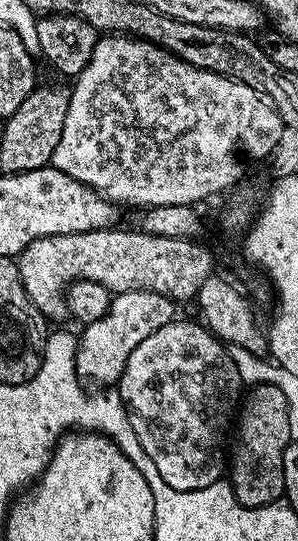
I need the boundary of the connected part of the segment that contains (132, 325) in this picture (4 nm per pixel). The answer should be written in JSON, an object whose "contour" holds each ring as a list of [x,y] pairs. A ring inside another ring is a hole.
{"contour":[[[130,290],[124,294],[115,294],[111,299],[111,306],[108,308],[107,314],[101,316],[99,320],[84,325],[81,330],[83,334],[78,335],[79,347],[75,357],[75,367],[80,379],[87,384],[96,382],[95,386],[99,388],[107,388],[118,383],[129,356],[133,356],[133,348],[137,348],[137,344],[141,344],[141,340],[153,336],[153,332],[157,332],[157,328],[165,328],[165,324],[176,321],[175,309],[177,306],[172,299],[153,290]]]}

